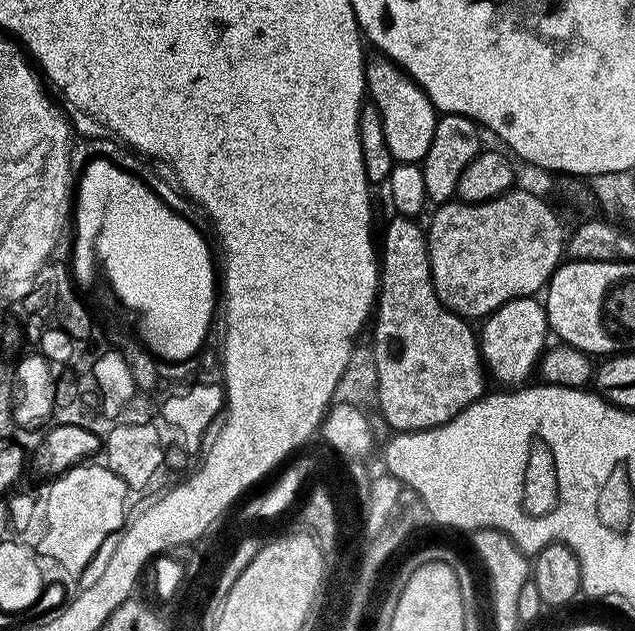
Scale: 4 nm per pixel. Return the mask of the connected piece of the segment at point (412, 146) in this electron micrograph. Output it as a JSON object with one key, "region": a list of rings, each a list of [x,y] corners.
{"region":[[[376,58],[376,61],[367,65],[368,92],[370,100],[380,107],[380,116],[384,119],[384,140],[388,143],[388,152],[393,156],[395,163],[423,165],[430,154],[430,146],[434,146],[436,121],[438,113],[430,99],[412,81],[412,77],[403,68],[396,67],[387,58]]]}

